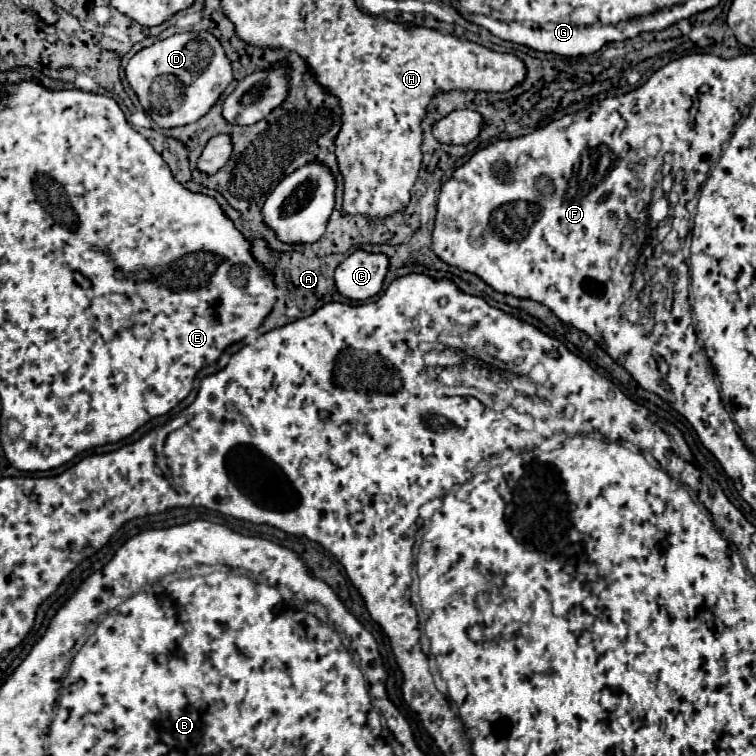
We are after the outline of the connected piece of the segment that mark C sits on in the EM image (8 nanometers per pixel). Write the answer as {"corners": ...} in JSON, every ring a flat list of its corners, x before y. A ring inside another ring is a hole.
{"corners":[[354,251,336,269,334,281,340,295,364,301,380,293,384,275,388,271,388,259,382,253]]}

